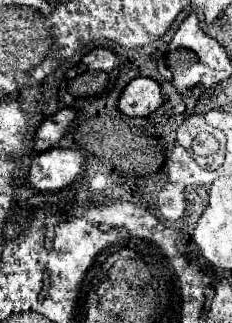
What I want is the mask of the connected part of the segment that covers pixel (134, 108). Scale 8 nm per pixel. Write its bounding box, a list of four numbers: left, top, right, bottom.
[118,77,162,117]

